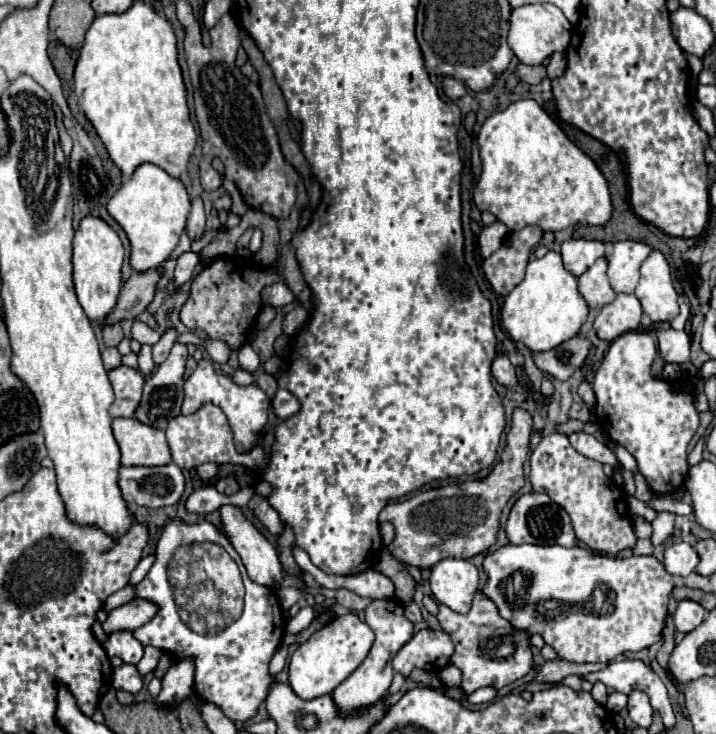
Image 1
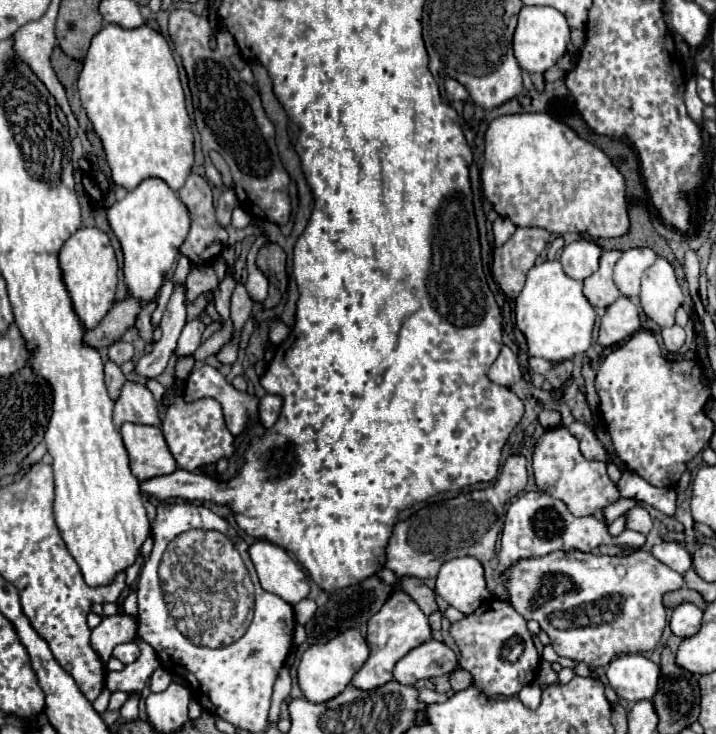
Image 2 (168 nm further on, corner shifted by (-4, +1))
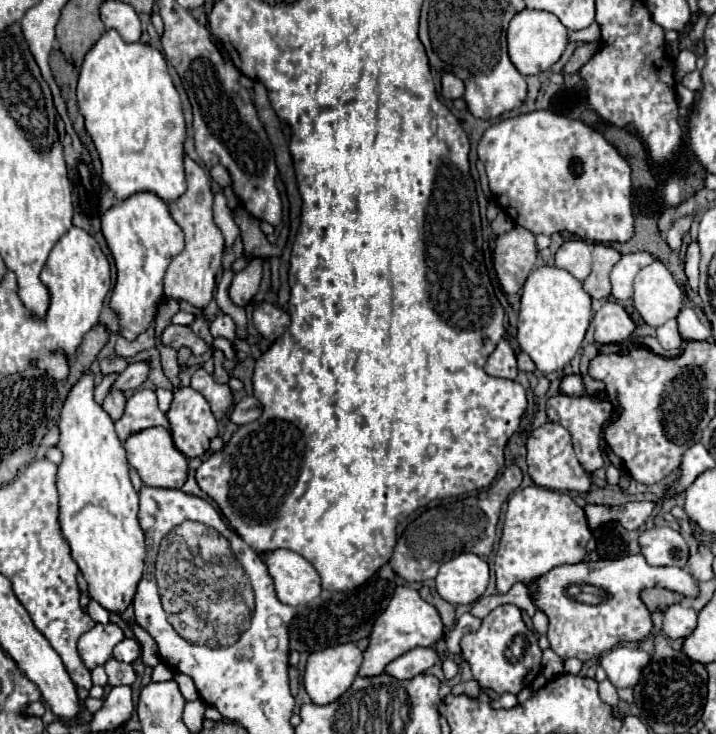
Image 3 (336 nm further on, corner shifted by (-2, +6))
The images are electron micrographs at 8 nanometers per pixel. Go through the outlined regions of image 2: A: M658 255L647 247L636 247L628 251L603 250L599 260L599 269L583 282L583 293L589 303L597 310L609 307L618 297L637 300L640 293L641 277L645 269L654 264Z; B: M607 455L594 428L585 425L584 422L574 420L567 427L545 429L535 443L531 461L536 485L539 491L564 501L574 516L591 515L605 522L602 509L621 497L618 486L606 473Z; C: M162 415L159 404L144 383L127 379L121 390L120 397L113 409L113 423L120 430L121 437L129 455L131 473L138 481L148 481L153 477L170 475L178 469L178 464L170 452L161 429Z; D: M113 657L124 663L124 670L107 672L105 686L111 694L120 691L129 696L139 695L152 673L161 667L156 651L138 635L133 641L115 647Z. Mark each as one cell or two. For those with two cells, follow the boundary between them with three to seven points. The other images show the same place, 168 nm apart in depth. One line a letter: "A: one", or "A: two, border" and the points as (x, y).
A: two, border (622, 252), (612, 269), (613, 283), (621, 295)
B: two, border (567, 427), (567, 430), (576, 439), (579, 452), (583, 456), (590, 460), (604, 462)
C: two, border (160, 426), (126, 422), (119, 429)
D: two, border (133, 640), (139, 649), (139, 655), (133, 662), (124, 666)

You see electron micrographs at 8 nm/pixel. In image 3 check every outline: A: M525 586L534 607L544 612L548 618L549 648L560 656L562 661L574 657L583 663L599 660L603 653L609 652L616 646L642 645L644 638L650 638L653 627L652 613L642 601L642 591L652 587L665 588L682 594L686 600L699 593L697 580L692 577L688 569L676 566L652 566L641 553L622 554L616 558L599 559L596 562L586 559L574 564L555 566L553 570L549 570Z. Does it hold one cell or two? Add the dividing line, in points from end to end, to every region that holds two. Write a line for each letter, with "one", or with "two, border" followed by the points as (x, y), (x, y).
A: one

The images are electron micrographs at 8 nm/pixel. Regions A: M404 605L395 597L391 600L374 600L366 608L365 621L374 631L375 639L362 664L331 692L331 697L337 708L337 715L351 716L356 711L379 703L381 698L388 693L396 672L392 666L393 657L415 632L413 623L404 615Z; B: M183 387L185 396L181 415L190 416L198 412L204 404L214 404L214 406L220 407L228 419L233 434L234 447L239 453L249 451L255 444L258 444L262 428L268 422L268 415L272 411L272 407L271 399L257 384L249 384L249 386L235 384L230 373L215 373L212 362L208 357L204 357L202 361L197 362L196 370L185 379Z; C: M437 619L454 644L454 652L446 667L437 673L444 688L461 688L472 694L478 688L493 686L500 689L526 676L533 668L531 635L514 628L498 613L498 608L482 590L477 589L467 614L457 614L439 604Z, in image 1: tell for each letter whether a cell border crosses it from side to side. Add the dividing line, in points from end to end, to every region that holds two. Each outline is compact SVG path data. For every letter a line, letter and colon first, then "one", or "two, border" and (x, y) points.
A: one
B: one
C: two, border (448, 663), (453, 663), (460, 671), (461, 687)

